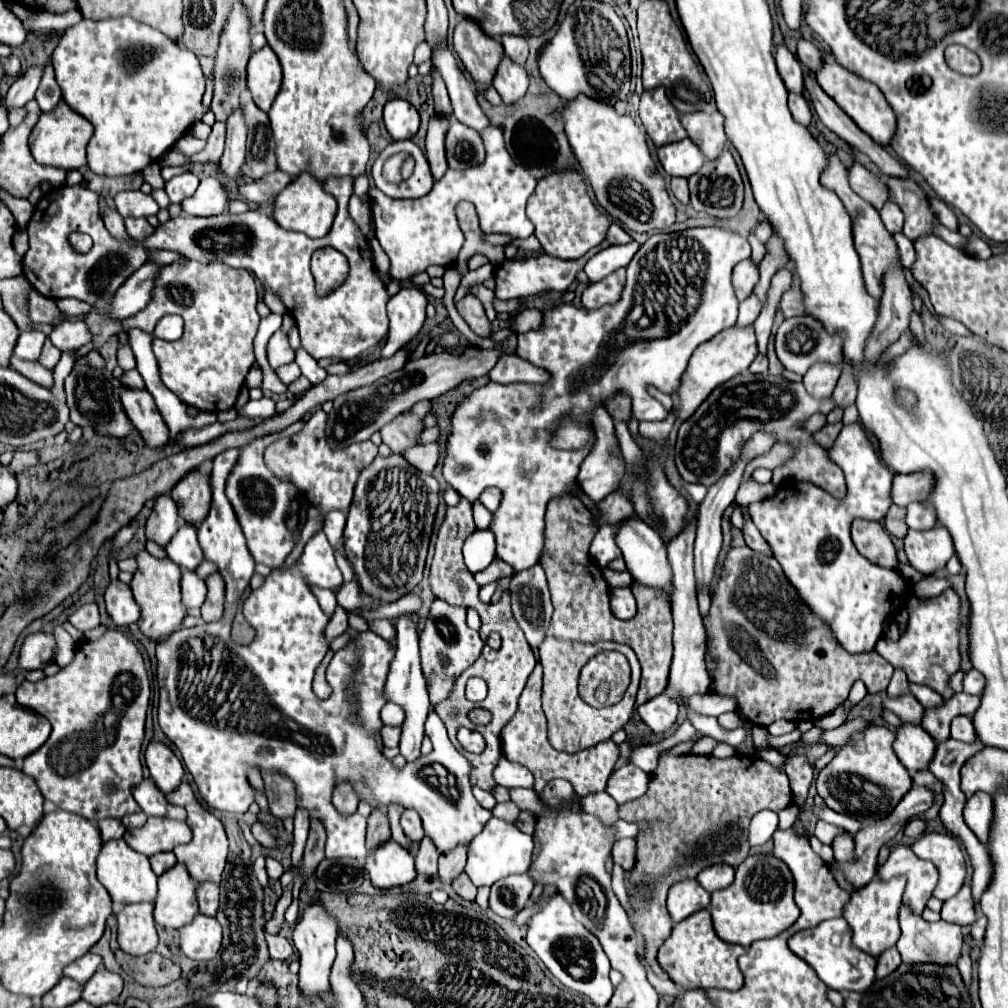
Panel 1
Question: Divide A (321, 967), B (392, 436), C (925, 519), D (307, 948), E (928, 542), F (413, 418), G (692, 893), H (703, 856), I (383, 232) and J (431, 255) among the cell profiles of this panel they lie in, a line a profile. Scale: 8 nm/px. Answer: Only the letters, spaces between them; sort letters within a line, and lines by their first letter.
A D
B F
C
E
G
H
I J

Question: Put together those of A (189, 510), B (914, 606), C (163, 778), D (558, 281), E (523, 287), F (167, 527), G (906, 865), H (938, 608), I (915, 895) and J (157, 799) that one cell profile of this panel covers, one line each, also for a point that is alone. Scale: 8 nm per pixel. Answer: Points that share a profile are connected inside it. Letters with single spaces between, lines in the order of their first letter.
A
B H
C
D E
F
G I
J

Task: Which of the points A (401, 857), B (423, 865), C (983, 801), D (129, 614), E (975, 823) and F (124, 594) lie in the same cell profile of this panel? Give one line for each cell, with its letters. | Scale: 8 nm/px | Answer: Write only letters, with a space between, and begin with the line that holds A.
A
B
C E
D F

